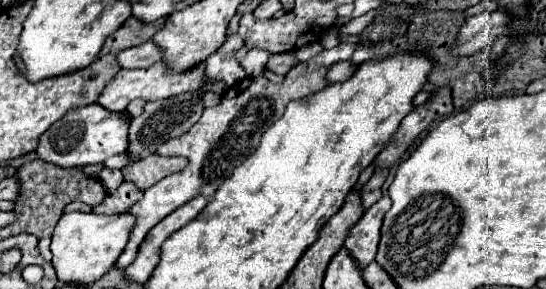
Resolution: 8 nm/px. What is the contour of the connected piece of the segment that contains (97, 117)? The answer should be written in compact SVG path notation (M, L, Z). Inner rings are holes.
M99 104L75 108L57 120L39 140L39 158L43 162L61 166L61 168L79 168L87 164L101 164L109 156L123 154L127 150L127 132L129 118L125 114L109 112Z

